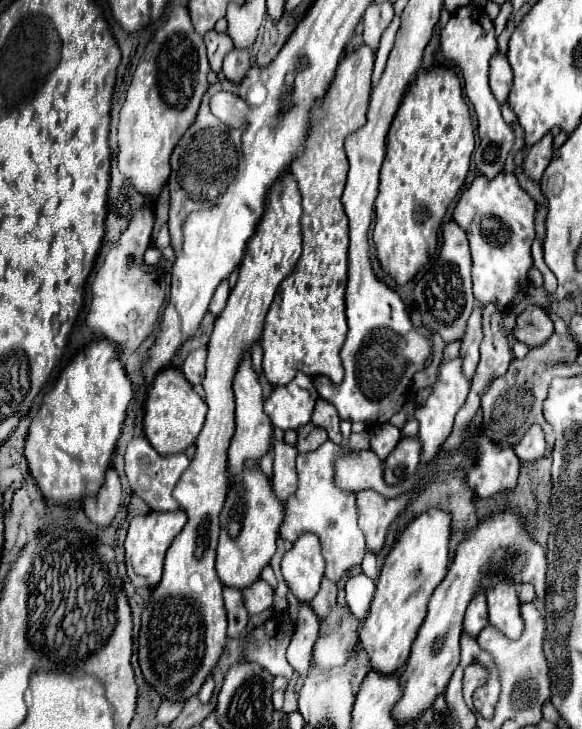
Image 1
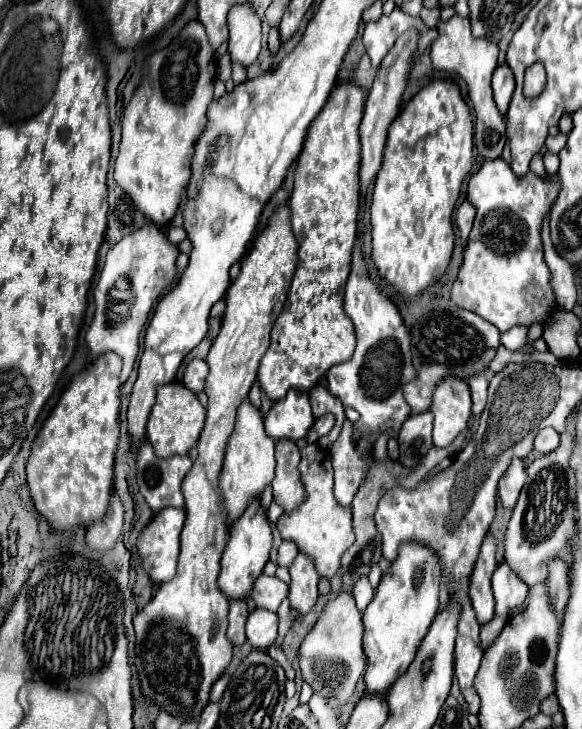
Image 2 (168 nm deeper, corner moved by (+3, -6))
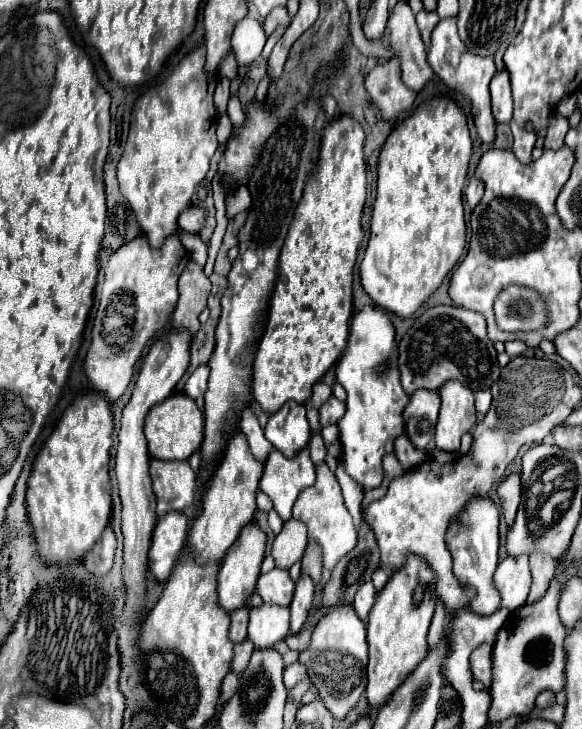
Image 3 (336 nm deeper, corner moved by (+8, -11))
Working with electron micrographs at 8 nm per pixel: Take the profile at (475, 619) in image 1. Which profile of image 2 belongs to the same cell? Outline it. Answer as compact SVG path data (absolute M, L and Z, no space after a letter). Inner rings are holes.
M486 534L478 560L474 564L474 572L470 576L470 598L480 624L486 624L488 620L494 618L494 596L490 586L492 572L496 570L494 554L496 554L496 540L492 534Z

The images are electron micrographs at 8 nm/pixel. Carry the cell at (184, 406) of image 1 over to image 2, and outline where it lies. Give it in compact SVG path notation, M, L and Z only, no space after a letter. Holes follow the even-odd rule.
M172 382L172 384L160 386L156 390L156 404L150 412L148 432L146 432L146 438L154 446L158 458L170 458L174 454L186 456L188 450L192 446L196 446L196 442L198 442L198 436L204 428L204 414L206 414L204 406L198 402L194 392L186 390L184 384Z

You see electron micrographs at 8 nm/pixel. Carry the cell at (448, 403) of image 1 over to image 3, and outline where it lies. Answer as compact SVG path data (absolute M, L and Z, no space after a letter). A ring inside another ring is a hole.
M449 381L439 389L441 411L435 427L435 443L443 451L457 451L461 437L475 425L473 391L459 381Z

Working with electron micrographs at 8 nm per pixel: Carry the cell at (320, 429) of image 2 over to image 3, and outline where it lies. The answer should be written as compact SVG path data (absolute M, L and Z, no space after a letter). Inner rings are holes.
M331 397L331 399L319 409L319 415L321 415L319 423L321 423L321 427L337 423L337 421L343 417L343 413L345 413L345 403L341 403L341 401L337 401L335 397Z

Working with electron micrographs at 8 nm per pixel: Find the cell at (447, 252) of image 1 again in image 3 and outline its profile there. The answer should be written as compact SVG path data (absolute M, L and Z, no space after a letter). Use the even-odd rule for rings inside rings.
M471 177L471 179L469 179L469 185L467 185L465 193L463 193L463 197L465 197L467 207L469 207L469 209L475 209L475 205L477 205L477 203L481 201L481 197L483 197L483 183L481 183L477 177Z

